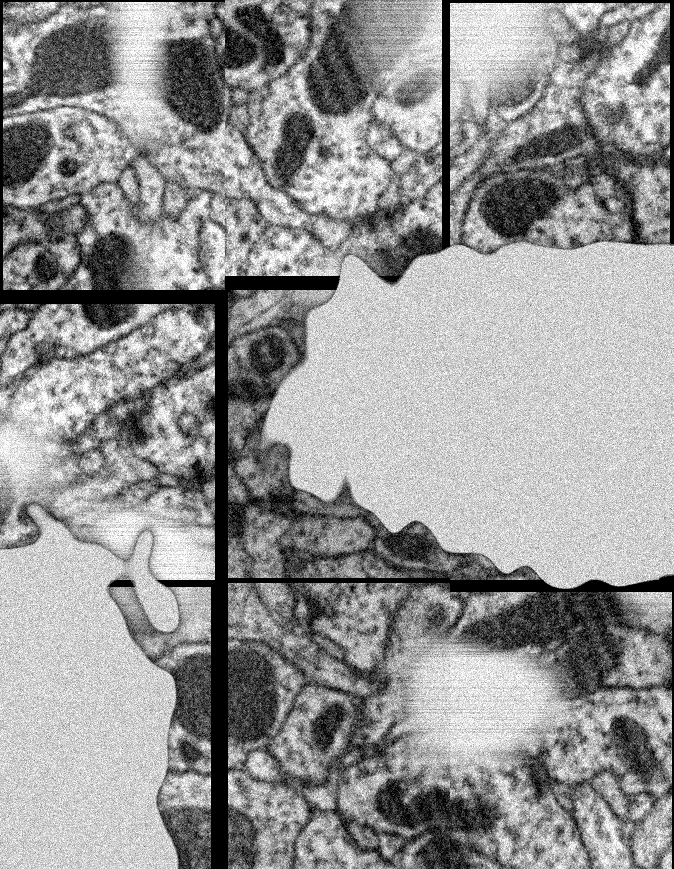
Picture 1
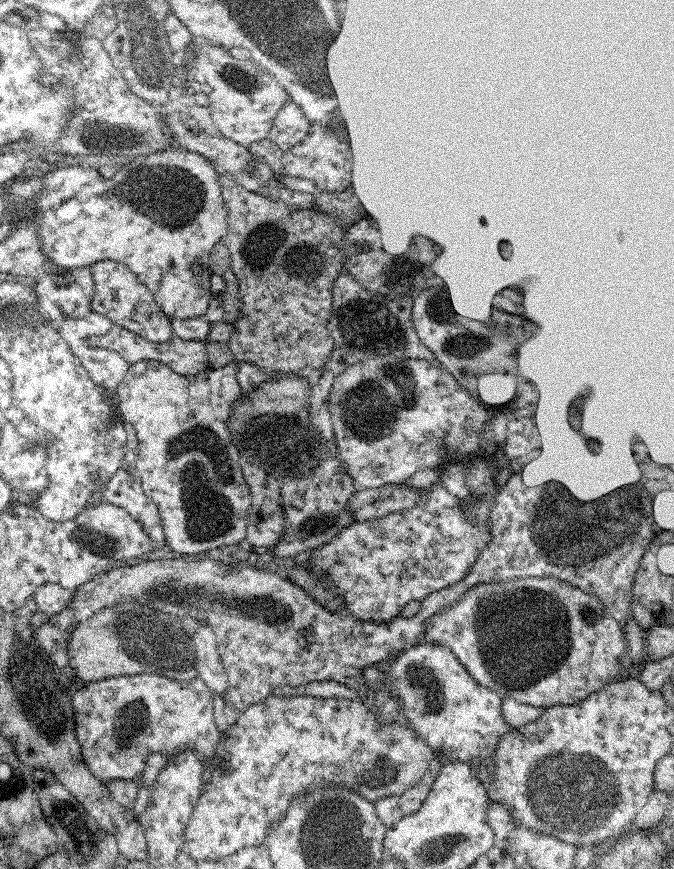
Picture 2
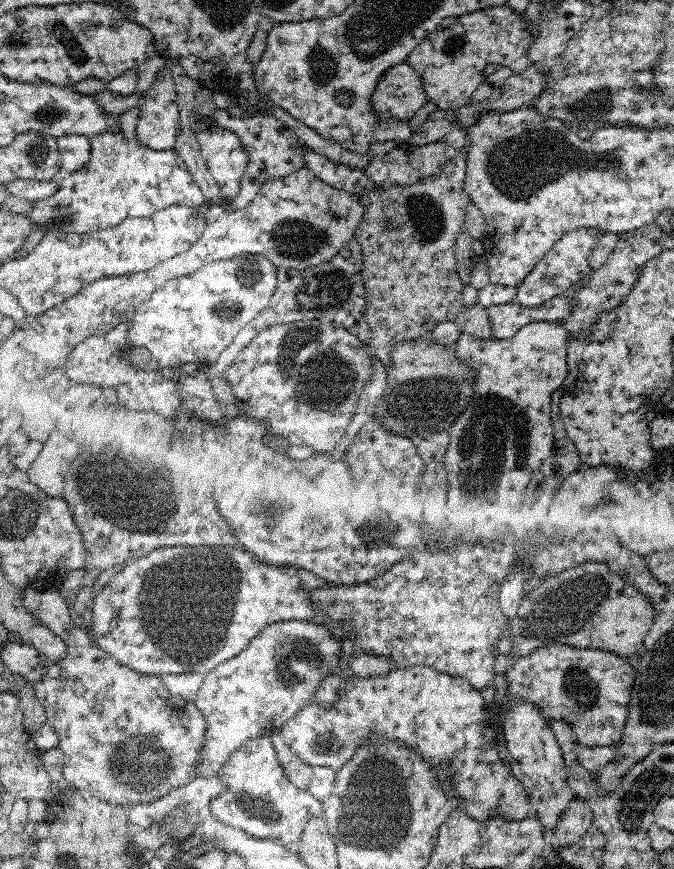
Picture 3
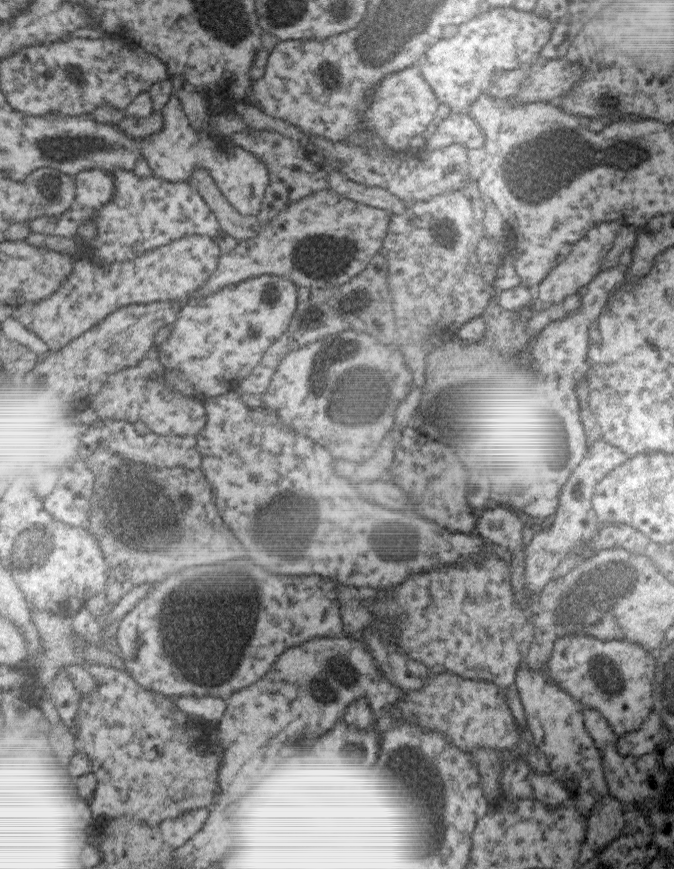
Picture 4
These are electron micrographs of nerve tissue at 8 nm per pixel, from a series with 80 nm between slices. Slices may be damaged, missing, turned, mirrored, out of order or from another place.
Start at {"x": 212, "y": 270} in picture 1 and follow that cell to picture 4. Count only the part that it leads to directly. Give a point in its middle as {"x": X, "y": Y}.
{"x": 18, "y": 144}

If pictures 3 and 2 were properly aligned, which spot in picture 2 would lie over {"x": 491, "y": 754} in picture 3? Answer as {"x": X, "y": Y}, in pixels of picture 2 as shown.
{"x": 222, "y": 783}

